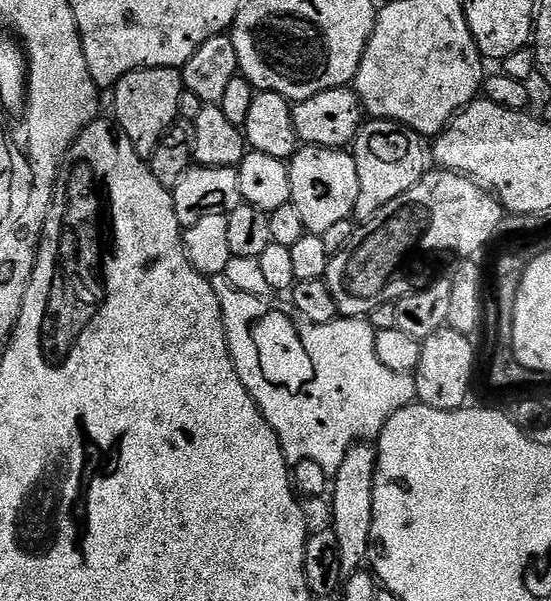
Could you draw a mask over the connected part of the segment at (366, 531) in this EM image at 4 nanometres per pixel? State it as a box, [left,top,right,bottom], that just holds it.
[331,443,377,578]

